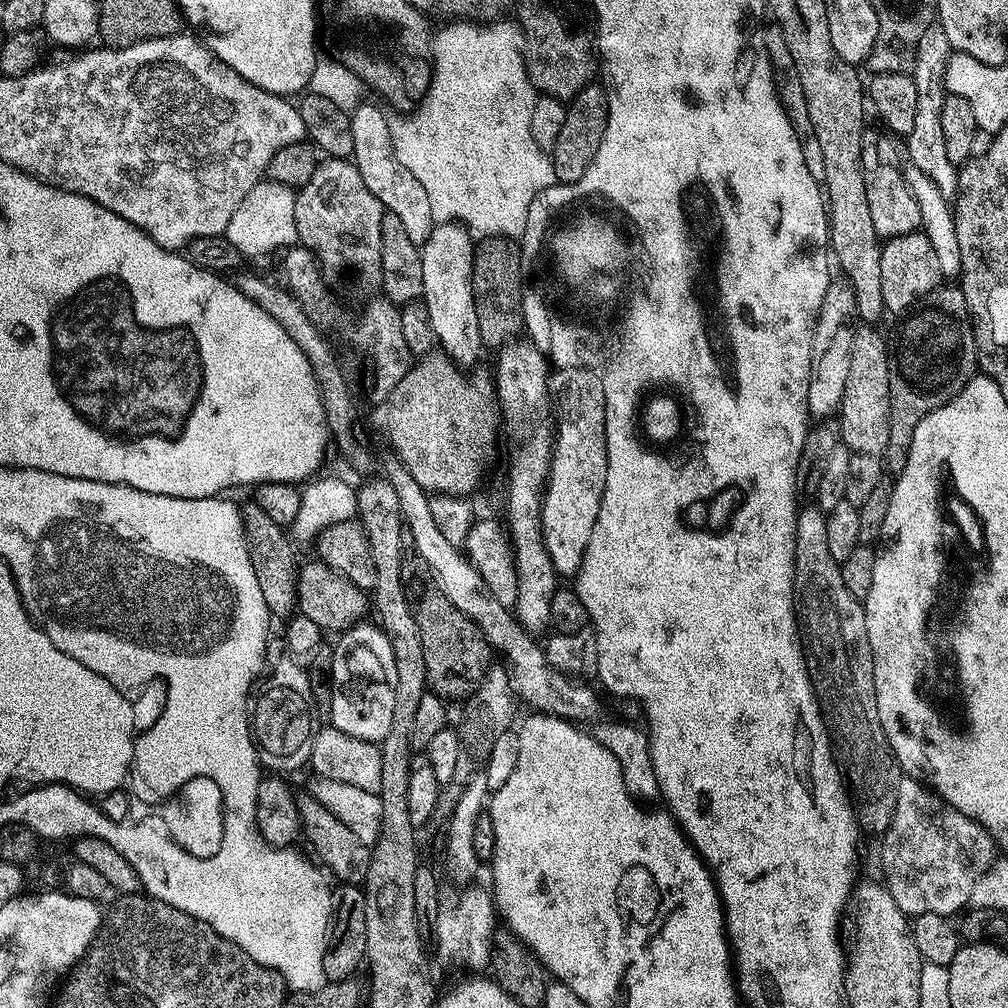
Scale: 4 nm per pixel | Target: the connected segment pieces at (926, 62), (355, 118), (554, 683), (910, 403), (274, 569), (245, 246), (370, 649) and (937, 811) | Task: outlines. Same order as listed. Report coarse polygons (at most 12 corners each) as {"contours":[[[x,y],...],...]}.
{"contours":[[[940,23],[918,42],[911,165],[949,198],[958,168],[942,138],[944,71],[953,51]],[[350,113],[351,159],[370,194],[423,246],[434,221],[426,190],[394,154],[389,113]],[[385,451],[436,586],[512,663],[515,695],[540,714],[595,721],[596,692],[549,666],[543,647],[438,531],[429,493]],[[939,286],[891,341],[887,471],[918,422],[977,375],[959,286]],[[243,505],[244,535],[262,598],[291,617],[298,563],[289,533]],[[263,179],[230,218],[241,257],[297,243],[296,192]],[[375,623],[332,653],[331,727],[379,742],[394,718],[394,650]],[[901,777],[884,885],[915,918],[969,907],[998,845]]]}

